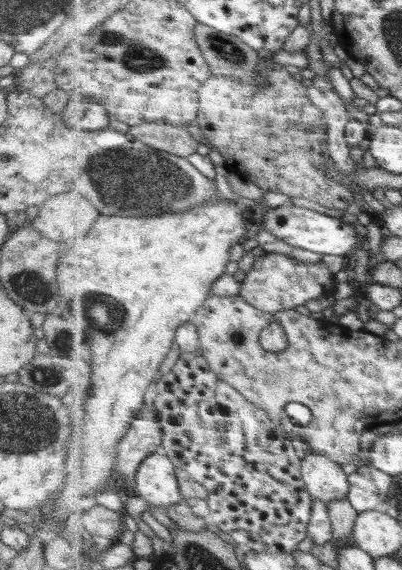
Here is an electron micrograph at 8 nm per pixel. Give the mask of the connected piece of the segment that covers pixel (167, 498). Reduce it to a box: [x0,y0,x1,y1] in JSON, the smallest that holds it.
[137,452,186,508]

